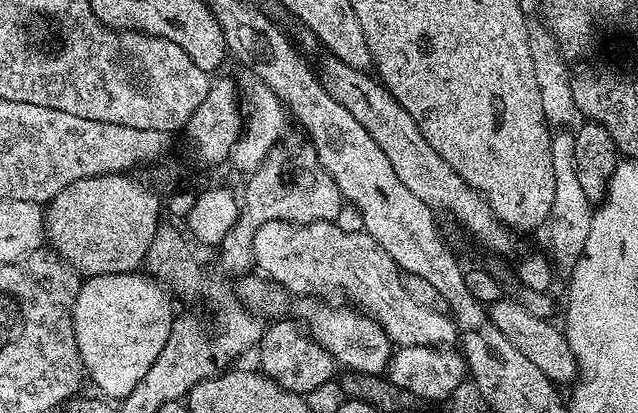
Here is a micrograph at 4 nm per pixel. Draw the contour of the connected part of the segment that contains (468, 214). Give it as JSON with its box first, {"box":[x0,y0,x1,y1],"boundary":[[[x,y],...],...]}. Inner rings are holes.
{"box":[324,60,514,253],"boundary":[[[338,60],[329,61],[325,70],[333,78],[324,79],[327,92],[339,100],[339,104],[343,104],[343,108],[347,108],[347,112],[351,112],[351,116],[355,116],[355,120],[367,128],[367,132],[371,132],[371,140],[383,148],[387,160],[391,160],[391,168],[395,168],[395,176],[403,180],[403,185],[435,212],[450,214],[467,233],[473,234],[475,241],[491,253],[511,253],[514,231],[503,225],[483,195],[471,188],[471,184],[467,184],[467,180],[463,180],[463,176],[459,176],[459,172],[455,172],[455,168],[451,168],[451,164],[447,164],[447,160],[443,160],[443,156],[439,156],[439,152],[427,144],[427,136],[419,132],[419,124],[407,116],[395,96],[391,96],[372,73],[356,70]]]}

